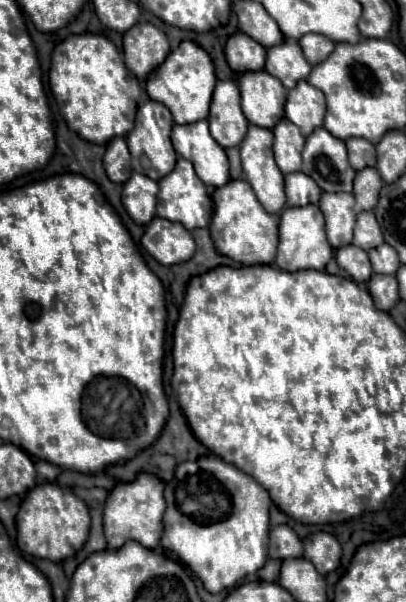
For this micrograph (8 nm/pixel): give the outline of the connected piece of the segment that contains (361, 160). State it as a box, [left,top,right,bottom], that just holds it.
[345,139,375,171]

